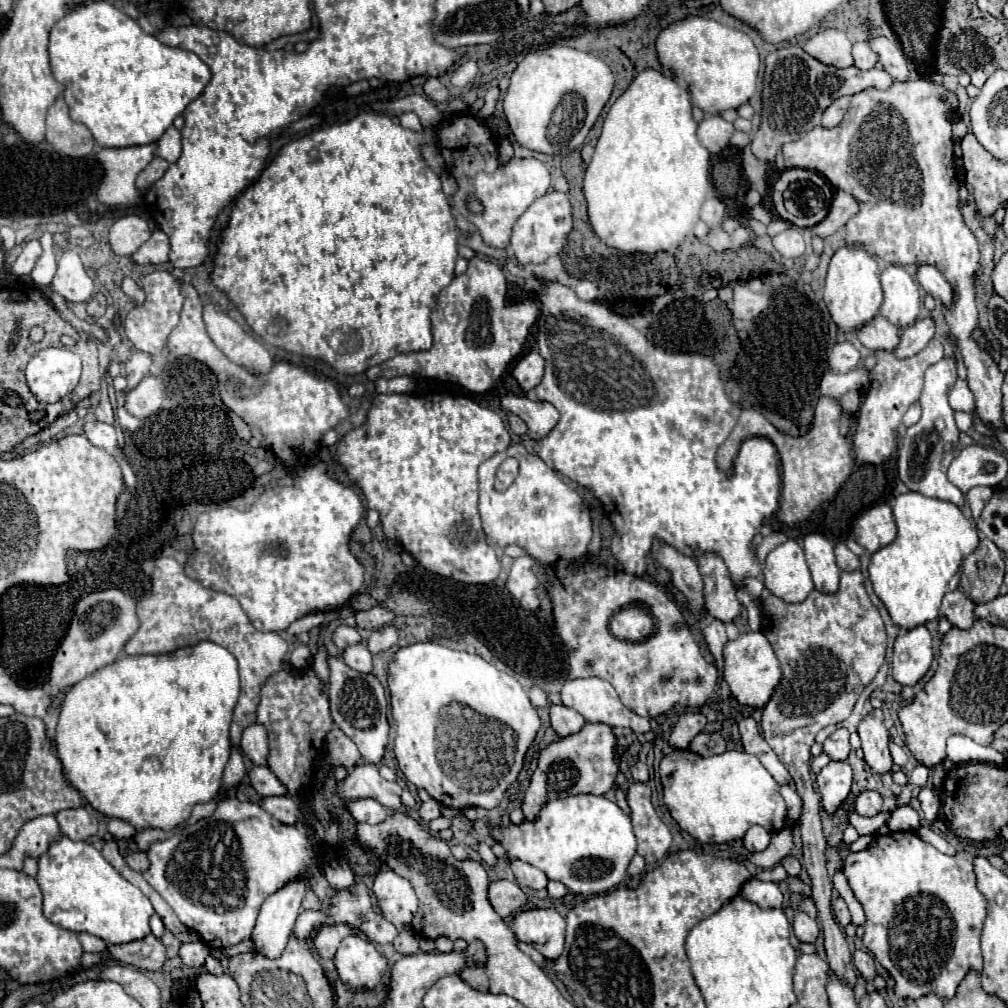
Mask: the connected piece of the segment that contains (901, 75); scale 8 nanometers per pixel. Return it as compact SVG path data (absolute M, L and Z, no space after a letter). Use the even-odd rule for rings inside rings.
M876 36L874 40L870 40L872 50L878 54L880 64L884 66L884 70L898 82L904 82L910 78L910 68L908 68L908 58L904 56L904 52L900 50L898 44L890 42L884 36Z

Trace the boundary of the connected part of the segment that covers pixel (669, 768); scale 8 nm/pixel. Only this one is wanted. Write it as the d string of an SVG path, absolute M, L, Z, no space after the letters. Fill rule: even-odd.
M674 750L660 762L660 780L664 788L664 804L672 818L692 838L702 844L724 844L744 838L746 830L754 824L764 826L770 832L778 832L786 826L786 804L778 792L778 782L768 774L760 760L744 750L726 750L718 756L700 756L692 750Z

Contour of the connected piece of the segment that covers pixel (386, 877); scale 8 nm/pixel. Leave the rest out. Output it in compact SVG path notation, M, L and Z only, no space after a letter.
M382 870L374 876L372 894L384 918L388 918L400 930L410 928L410 920L418 908L418 898L408 880L390 870Z

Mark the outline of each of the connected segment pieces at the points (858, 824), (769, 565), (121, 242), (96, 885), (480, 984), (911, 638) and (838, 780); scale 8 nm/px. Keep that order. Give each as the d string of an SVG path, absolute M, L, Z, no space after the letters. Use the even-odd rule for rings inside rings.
M856 812L850 816L850 824L858 830L858 834L862 836L876 836L876 830L880 830L882 826L886 826L892 818L892 812L880 812L872 818L864 818L864 816L858 816Z
M796 540L776 546L768 554L762 572L764 586L784 602L804 602L804 598L814 590L804 550Z
M134 214L122 216L110 228L110 248L118 256L130 256L150 238L150 234L148 224L141 217Z
M66 836L56 840L40 858L38 858L38 876L36 882L44 894L44 916L72 932L88 932L102 938L108 944L126 944L140 940L150 934L148 920L154 914L150 900L140 892L138 886L130 884L116 868L88 842L74 842Z
M476 966L476 968L464 968L460 972L460 978L464 982L468 982L474 990L488 990L488 978L484 974L484 968Z
M924 626L898 634L894 642L892 676L902 686L916 684L932 664L932 638Z
M830 762L818 774L818 792L822 796L822 808L834 814L848 798L852 786L852 768L848 762Z

